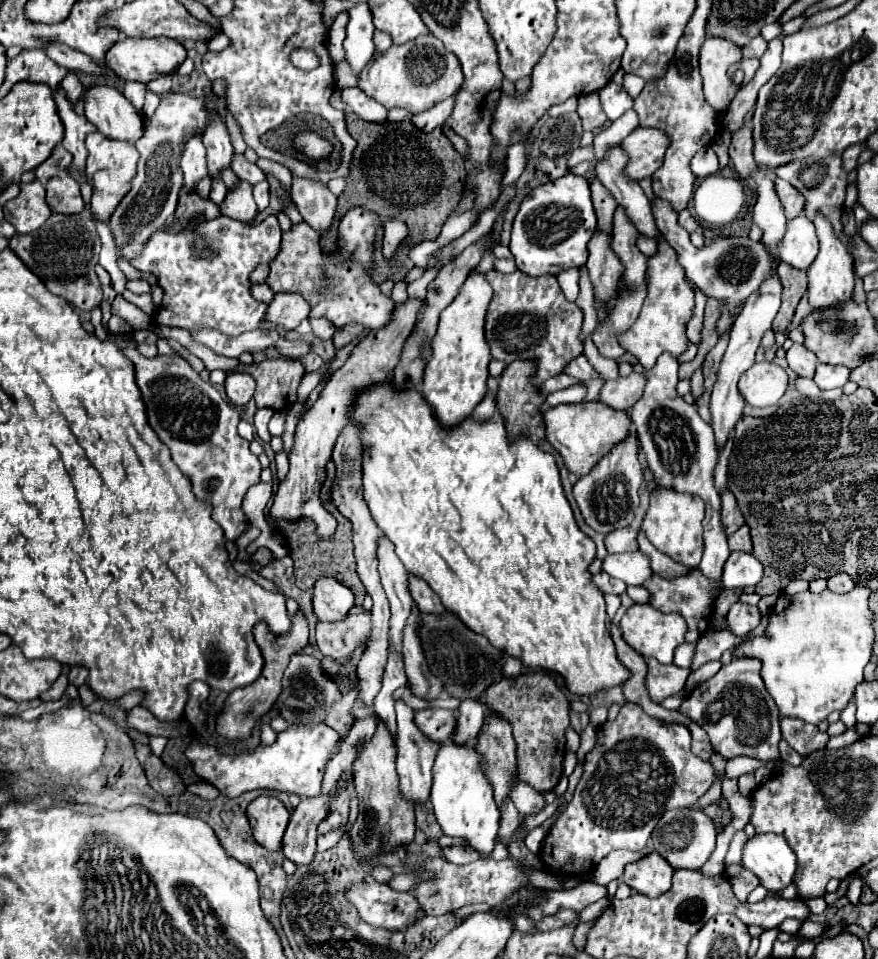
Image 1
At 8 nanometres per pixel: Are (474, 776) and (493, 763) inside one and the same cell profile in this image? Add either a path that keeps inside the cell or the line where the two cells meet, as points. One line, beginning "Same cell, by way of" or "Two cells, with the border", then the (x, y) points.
Two cells, with the border (473, 743), (475, 750), (483, 757), (483, 762), (481, 762), (482, 769), (492, 784), (494, 799), (500, 806)

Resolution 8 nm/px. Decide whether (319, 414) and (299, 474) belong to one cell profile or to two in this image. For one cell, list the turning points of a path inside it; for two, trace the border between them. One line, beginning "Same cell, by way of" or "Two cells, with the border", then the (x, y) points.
Same cell, by way of (301, 448)

